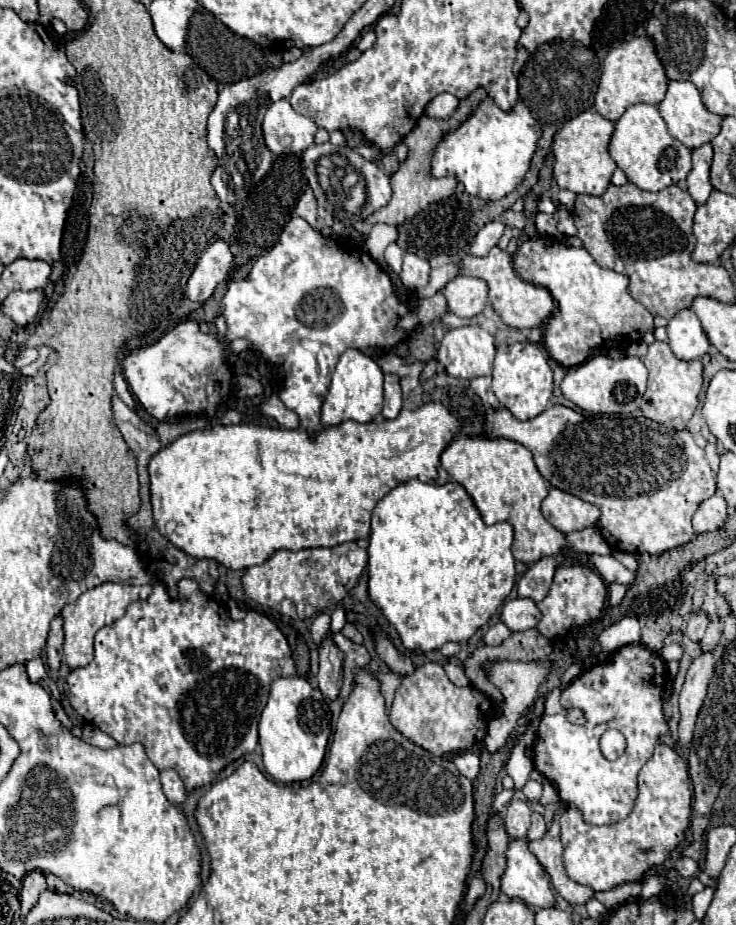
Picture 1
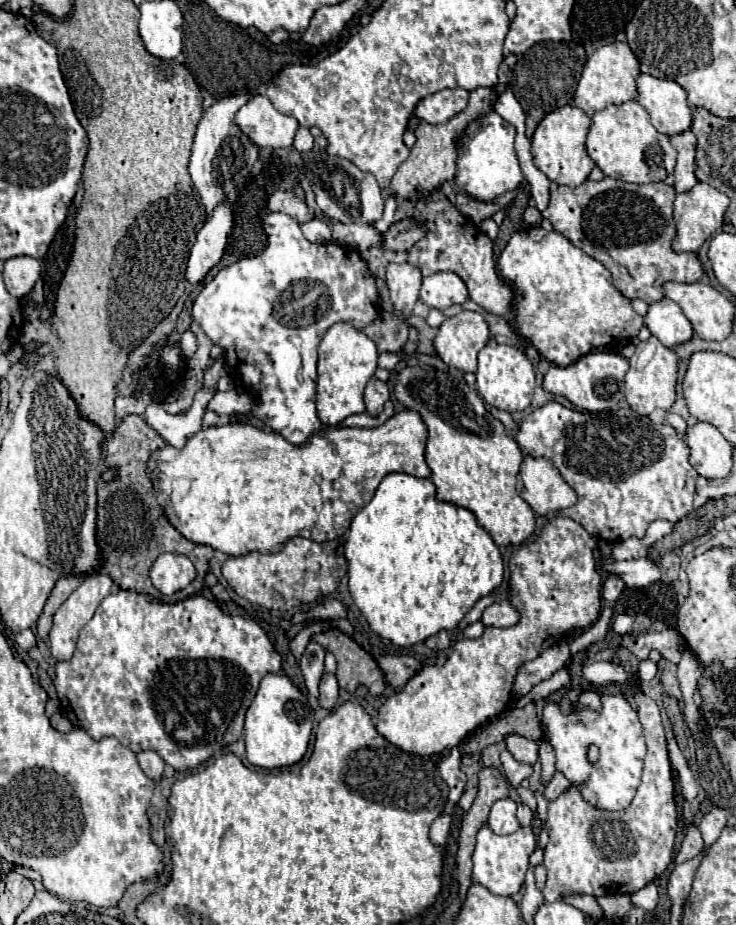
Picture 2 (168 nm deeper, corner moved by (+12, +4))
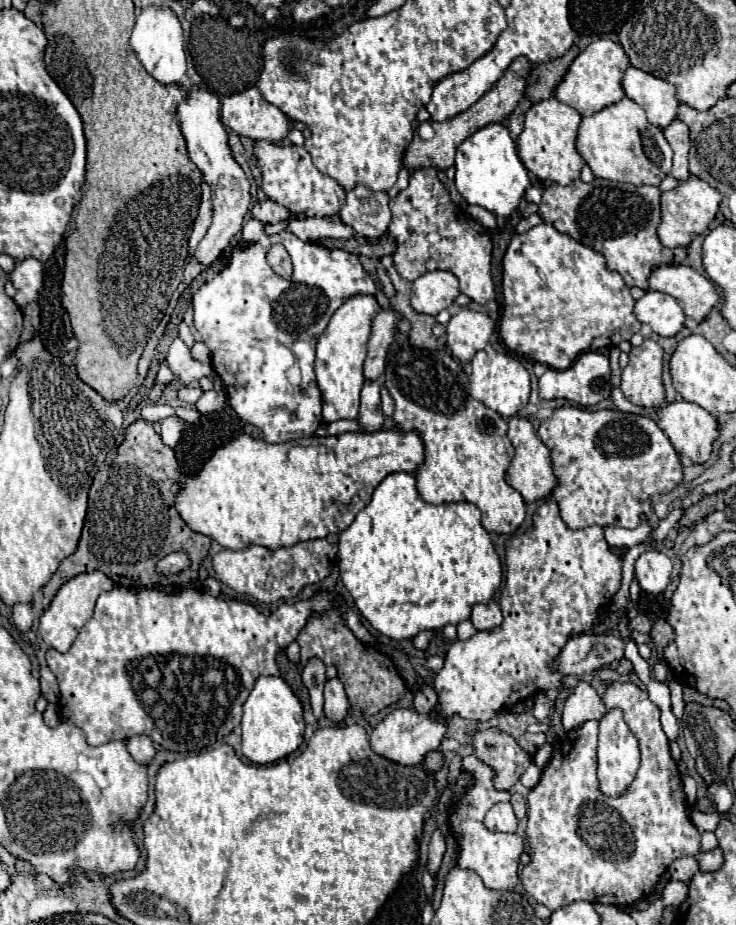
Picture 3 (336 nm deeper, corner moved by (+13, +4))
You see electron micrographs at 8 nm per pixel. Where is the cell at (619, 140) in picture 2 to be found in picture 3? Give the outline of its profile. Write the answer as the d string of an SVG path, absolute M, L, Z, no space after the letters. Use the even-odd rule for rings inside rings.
M623 97L619 103L613 103L581 121L577 133L577 151L591 167L595 177L601 179L633 185L659 185L661 179L671 171L673 151L663 137L663 131L653 127L647 121L645 111L629 97Z

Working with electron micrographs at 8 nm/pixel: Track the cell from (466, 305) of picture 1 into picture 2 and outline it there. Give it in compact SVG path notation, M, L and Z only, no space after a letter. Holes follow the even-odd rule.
M434 273L422 279L420 299L430 309L442 311L454 303L464 303L468 299L468 291L456 273Z

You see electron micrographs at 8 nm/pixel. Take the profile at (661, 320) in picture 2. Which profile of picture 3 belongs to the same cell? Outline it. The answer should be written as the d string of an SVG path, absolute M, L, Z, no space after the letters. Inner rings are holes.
M647 291L635 303L635 317L661 337L675 337L685 327L685 313L679 303L659 291Z

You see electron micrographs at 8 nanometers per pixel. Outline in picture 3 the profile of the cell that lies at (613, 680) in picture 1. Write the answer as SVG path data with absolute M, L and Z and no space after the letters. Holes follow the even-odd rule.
M609 709L607 715L599 721L599 791L609 797L625 795L629 783L633 783L637 767L641 761L641 751L637 737L629 731L621 709Z

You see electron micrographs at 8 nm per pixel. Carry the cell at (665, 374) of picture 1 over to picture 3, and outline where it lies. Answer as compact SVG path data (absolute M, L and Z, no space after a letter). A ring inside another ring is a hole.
M645 339L643 345L633 347L629 353L629 365L621 373L621 391L635 405L663 407L663 349L657 341Z

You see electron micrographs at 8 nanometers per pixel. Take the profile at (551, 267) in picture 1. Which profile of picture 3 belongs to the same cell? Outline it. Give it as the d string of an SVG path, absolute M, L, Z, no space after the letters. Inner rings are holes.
M541 223L525 233L513 235L503 257L503 315L499 333L505 345L533 361L545 363L553 369L567 369L577 355L585 351L599 351L621 341L629 341L641 329L634 312L635 301L629 287L619 273L607 269L603 255L591 247L559 233L553 225Z

